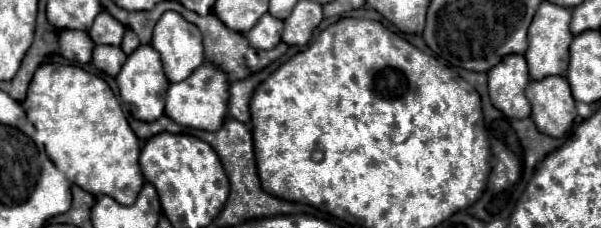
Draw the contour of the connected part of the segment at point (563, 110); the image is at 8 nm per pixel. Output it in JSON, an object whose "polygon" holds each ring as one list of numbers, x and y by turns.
{"polygon":[[546,77,542,81,530,81,526,87,526,97,532,105,532,119,540,133,550,137,562,137,566,131,572,129,576,119,576,101,570,95,570,85,564,77]]}

